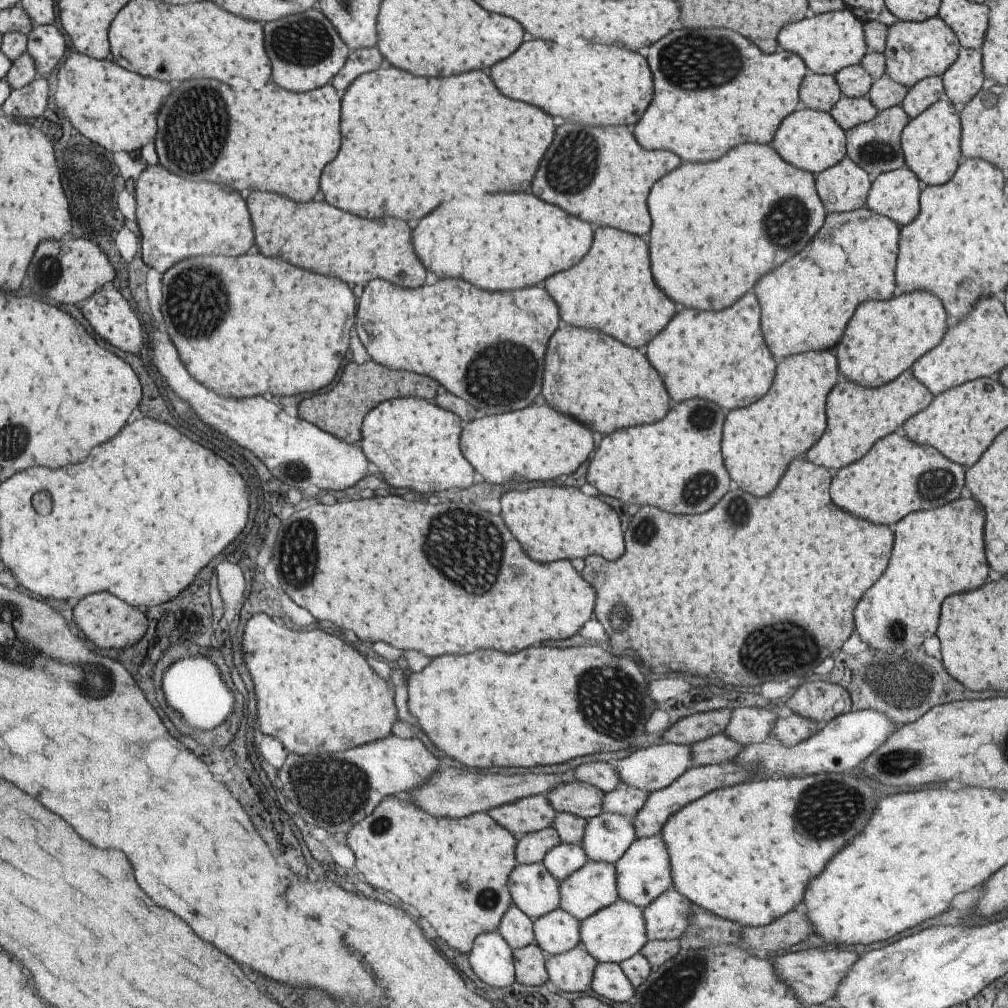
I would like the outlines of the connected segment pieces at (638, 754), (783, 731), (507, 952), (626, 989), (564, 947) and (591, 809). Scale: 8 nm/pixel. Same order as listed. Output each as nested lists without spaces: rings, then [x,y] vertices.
[[[663,743],[658,746],[642,747],[623,759],[611,763],[623,783],[650,793],[669,786],[674,780],[685,774],[692,764],[692,752],[690,752],[689,745]]]
[[[793,713],[788,718],[778,718],[772,726],[770,738],[784,746],[794,746],[819,732],[821,724]]]
[[[498,931],[482,934],[477,937],[474,947],[465,954],[466,962],[470,962],[476,976],[494,986],[504,988],[517,980],[517,965],[514,949],[509,941]]]
[[[598,963],[594,968],[590,988],[596,994],[618,1004],[628,1002],[636,994],[634,985],[630,984],[624,969],[616,963]]]
[[[560,907],[534,919],[534,936],[546,956],[570,951],[581,942],[580,922]]]
[[[574,779],[552,788],[545,797],[557,813],[572,813],[586,820],[603,812],[604,794],[592,784]]]

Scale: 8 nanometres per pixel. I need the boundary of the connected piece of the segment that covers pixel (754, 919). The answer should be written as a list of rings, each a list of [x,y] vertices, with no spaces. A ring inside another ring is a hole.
[[[844,772],[746,781],[709,792],[682,806],[662,826],[660,836],[670,853],[673,887],[694,906],[726,920],[745,927],[770,924],[796,909],[805,898],[808,882],[820,875],[844,844],[864,830],[881,798],[877,787]]]

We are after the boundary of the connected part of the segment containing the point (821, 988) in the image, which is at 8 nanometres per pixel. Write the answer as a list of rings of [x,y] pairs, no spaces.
[[[809,948],[795,952],[784,953],[770,959],[774,965],[774,970],[782,982],[786,982],[796,998],[805,1006],[819,1005],[820,1003],[830,1003],[836,994],[840,982],[844,980],[844,974],[849,972],[850,966],[860,958],[860,954],[850,950],[819,950],[818,948]]]

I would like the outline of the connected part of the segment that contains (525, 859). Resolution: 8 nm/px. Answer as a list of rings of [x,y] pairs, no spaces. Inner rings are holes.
[[[552,825],[538,832],[530,832],[517,838],[517,864],[542,863],[550,848],[561,844],[561,837]]]

